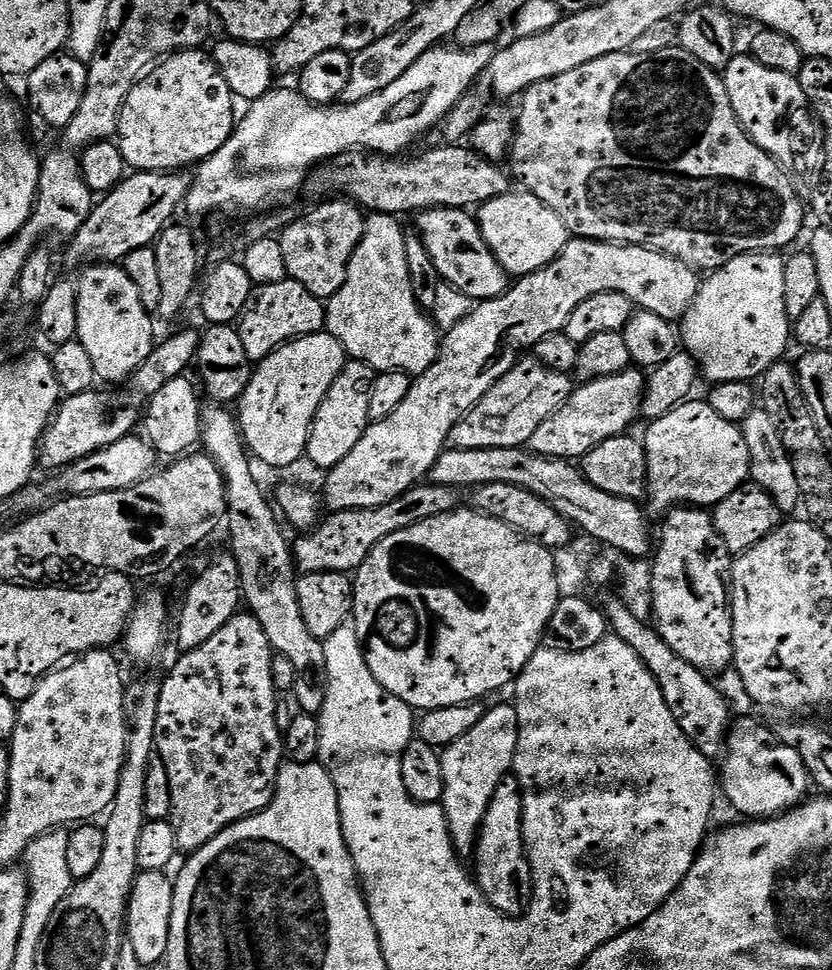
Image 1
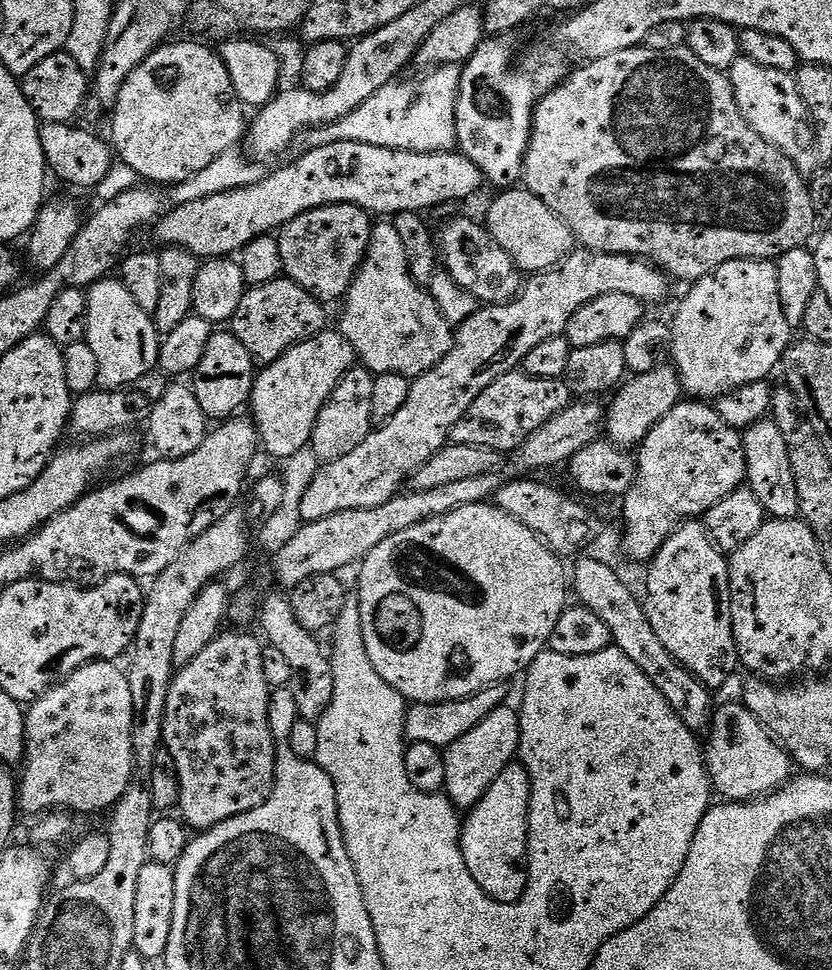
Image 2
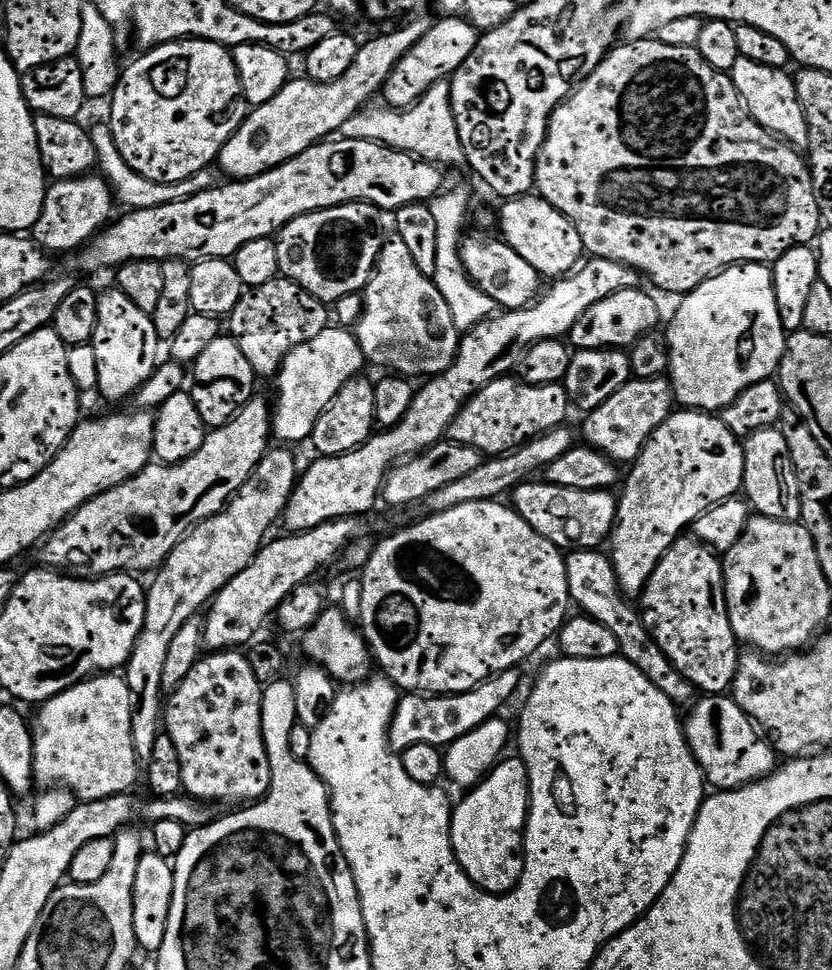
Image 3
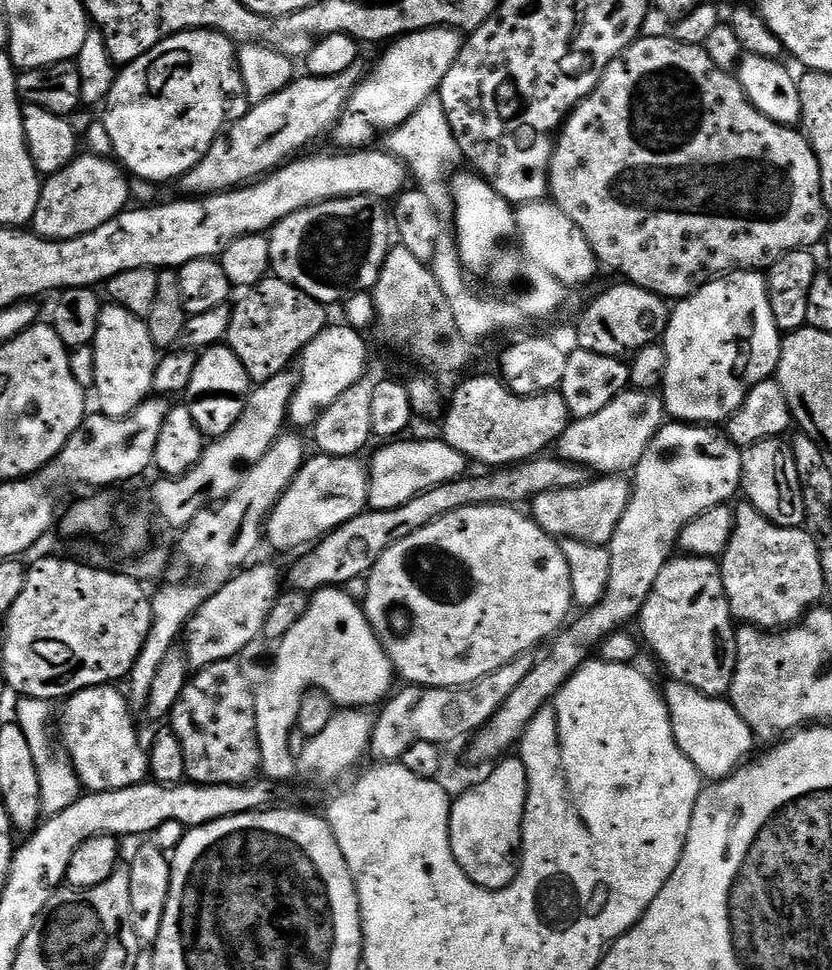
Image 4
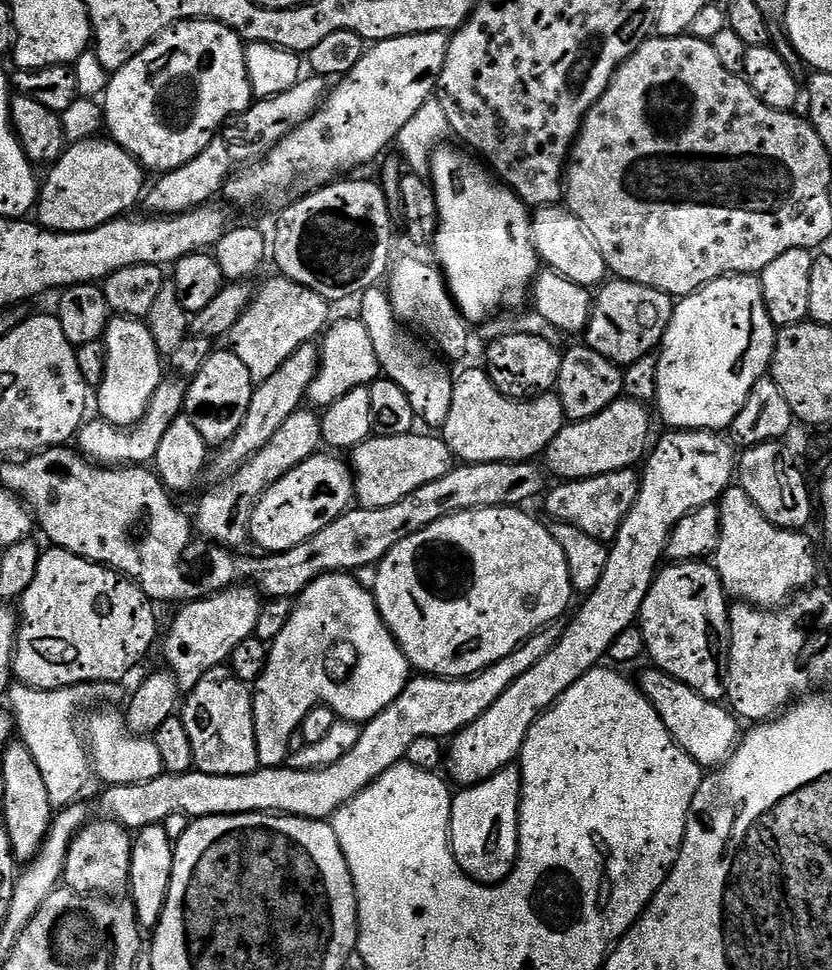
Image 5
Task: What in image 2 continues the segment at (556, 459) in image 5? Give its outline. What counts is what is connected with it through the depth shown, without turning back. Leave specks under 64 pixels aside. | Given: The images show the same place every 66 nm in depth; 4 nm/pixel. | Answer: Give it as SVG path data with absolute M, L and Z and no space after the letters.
M671 363L664 364L658 370L650 370L650 374L633 375L615 393L616 405L606 412L606 436L612 443L625 450L635 449L644 443L644 439L674 410L682 400L680 373Z

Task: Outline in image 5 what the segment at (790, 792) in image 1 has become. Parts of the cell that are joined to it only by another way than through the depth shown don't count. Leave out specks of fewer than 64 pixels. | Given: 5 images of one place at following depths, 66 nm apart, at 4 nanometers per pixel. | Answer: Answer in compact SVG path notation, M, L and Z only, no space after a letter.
M648 666L641 674L638 687L654 706L654 710L658 710L676 745L701 769L715 770L732 757L742 735L742 728L739 728L741 725L737 717L723 703L702 698L690 686L678 682L678 678L655 666Z

